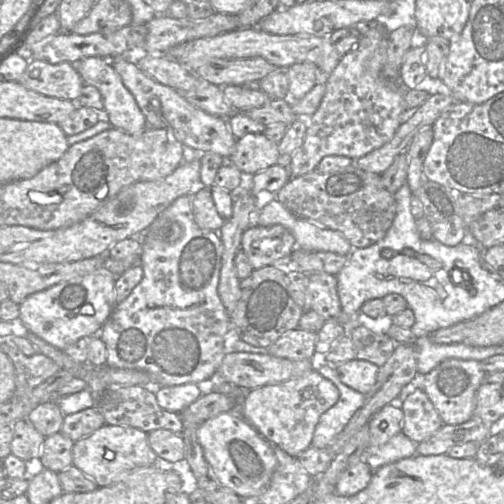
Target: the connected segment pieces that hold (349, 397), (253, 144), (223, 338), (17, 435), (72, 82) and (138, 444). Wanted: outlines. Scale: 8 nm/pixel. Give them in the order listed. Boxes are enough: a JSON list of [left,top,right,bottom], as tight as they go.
[[311,357,366,449],[226,133,282,175],[98,195,231,386],[11,419,45,462],[18,61,84,101],[72,424,157,487]]

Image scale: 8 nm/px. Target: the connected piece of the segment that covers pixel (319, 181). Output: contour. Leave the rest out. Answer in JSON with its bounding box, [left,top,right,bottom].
[275,163,396,249]

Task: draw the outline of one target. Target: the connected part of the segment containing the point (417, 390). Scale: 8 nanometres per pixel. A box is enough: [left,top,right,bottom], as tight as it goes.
[397,386,443,443]

